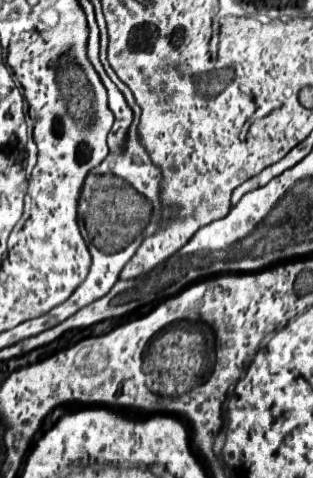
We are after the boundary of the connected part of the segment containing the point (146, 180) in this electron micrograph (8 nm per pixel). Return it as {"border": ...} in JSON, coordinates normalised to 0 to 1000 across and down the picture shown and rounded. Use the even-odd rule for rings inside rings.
{"border":[[[326,54],[326,59],[319,59],[319,130],[326,130],[332,146],[339,146],[339,155],[351,159],[351,167],[358,167],[358,172],[377,180],[377,188],[396,197],[409,222],[415,222],[422,234],[428,234],[428,251],[422,251],[422,259],[415,259],[415,268],[409,268],[409,285],[403,285],[403,293],[396,293],[390,314],[383,314],[383,318],[351,318],[345,331],[339,331],[307,356],[294,356],[294,360],[351,360],[358,366],[396,372],[396,377],[403,377],[454,414],[466,414],[473,427],[486,431],[486,444],[479,444],[473,456],[511,456],[518,444],[511,444],[511,427],[505,427],[505,381],[511,381],[511,368],[518,368],[518,364],[511,364],[511,356],[486,343],[479,326],[466,322],[460,305],[447,301],[447,289],[441,289],[441,259],[450,243],[447,224],[428,213],[428,201],[422,201],[415,184],[409,184],[396,172],[383,172],[377,159],[364,155],[364,146],[351,142],[351,134],[345,134],[345,126],[339,126],[339,100],[345,100],[345,71],[339,71],[339,54]]]}

